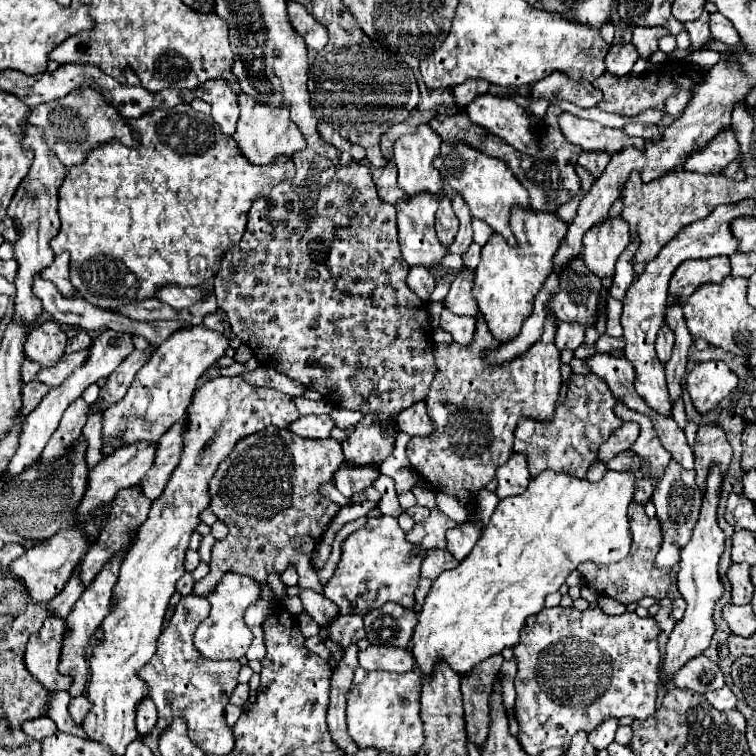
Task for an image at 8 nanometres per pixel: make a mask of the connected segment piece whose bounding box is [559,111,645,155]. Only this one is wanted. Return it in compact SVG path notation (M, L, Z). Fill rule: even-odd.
M567 111L559 115L559 127L569 143L575 143L585 151L601 149L601 151L607 151L609 155L613 155L629 145L633 145L637 149L643 149L643 145L645 145L643 139L629 137L629 135L625 135L623 129L609 129L595 121L579 119Z

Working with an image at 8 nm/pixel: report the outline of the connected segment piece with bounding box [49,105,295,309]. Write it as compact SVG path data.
M177 105L173 109L153 109L145 115L141 115L139 119L129 119L127 121L131 131L139 135L139 143L135 147L125 147L119 141L109 141L109 143L101 143L97 145L87 157L85 163L81 163L81 167L69 167L67 177L63 181L63 185L59 187L59 217L61 217L61 229L57 233L57 237L51 239L51 249L55 253L61 251L69 251L71 255L71 283L77 289L77 293L103 309L115 307L115 305L123 305L129 301L141 301L141 299L149 299L155 295L155 291L159 287L165 285L179 285L179 287L195 287L201 285L203 281L211 279L221 265L223 255L235 245L239 243L239 239L243 237L245 231L245 223L247 223L247 211L253 205L255 199L261 199L261 195L267 195L275 185L279 185L285 179L293 179L295 175L295 165L289 159L279 159L277 163L273 163L271 167L253 167L237 149L235 141L231 137L225 137L219 127L213 123L213 119L209 115L203 115L199 111L195 111L191 105Z

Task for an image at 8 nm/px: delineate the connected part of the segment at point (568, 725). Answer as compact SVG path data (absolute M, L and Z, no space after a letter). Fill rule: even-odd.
M553 607L553 609L543 609L537 615L531 615L525 621L525 627L521 631L519 643L513 647L513 655L517 657L517 675L515 675L515 691L517 691L517 703L515 703L515 717L519 723L519 743L529 755L537 755L543 749L549 747L563 747L567 749L571 743L571 737L577 731L593 731L605 717L625 717L631 715L635 719L647 719L655 715L657 709L657 687L659 687L659 669L661 669L661 653L659 653L659 625L655 617L639 617L635 613L625 611L623 615L611 617L605 615L599 607L597 609L587 609L587 611L577 611L575 607Z

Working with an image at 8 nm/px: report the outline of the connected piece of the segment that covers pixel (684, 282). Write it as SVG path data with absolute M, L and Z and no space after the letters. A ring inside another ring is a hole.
M721 255L721 259L697 259L697 261L689 259L689 261L681 263L681 267L673 273L671 283L669 283L667 303L671 303L673 299L685 301L699 285L703 285L703 283L721 283L729 273L731 273L731 267L729 267L729 259L725 259L725 255Z

